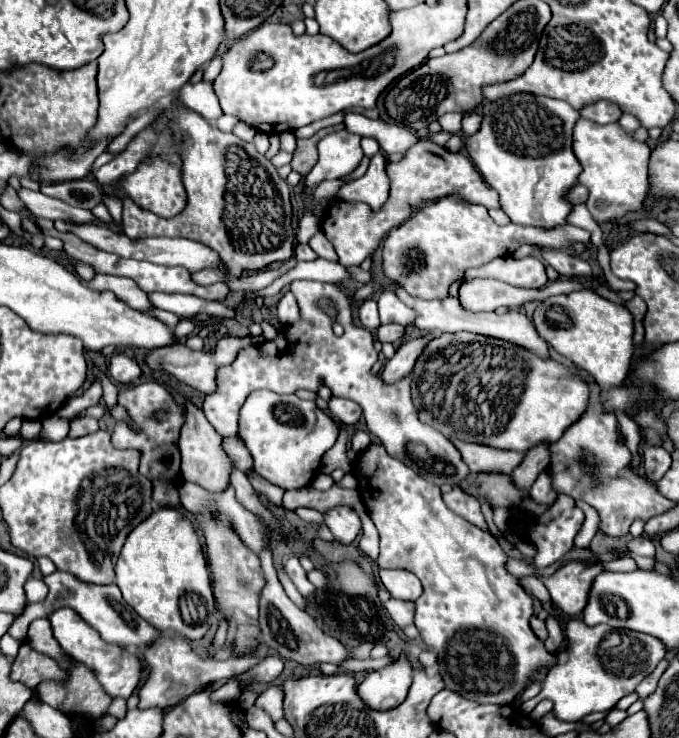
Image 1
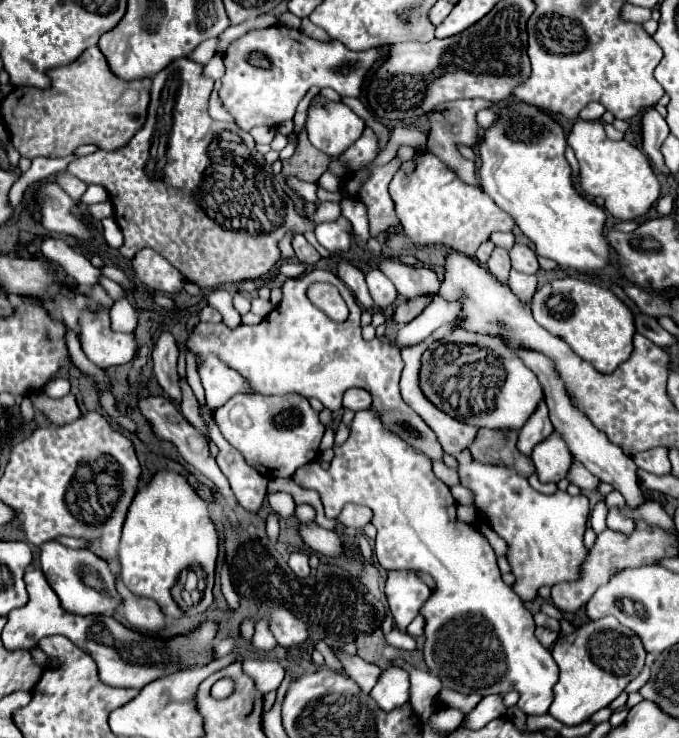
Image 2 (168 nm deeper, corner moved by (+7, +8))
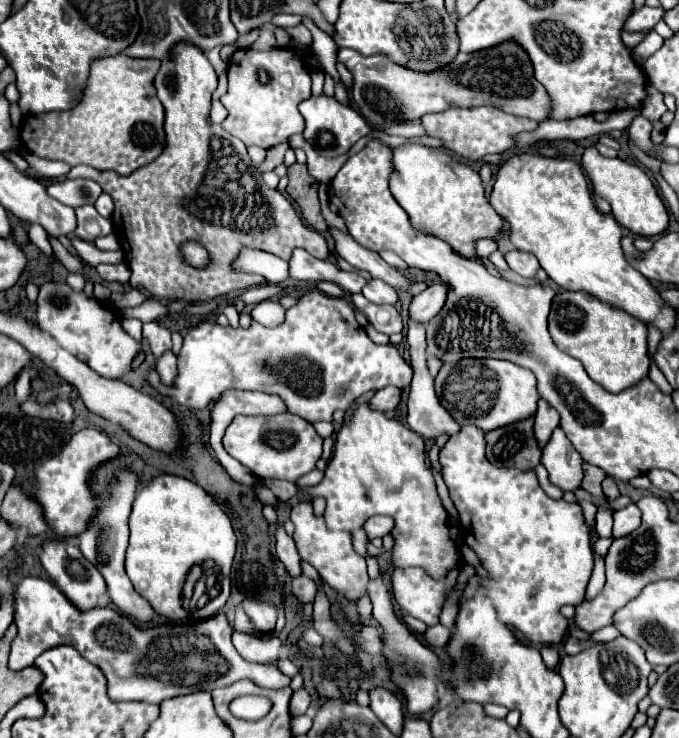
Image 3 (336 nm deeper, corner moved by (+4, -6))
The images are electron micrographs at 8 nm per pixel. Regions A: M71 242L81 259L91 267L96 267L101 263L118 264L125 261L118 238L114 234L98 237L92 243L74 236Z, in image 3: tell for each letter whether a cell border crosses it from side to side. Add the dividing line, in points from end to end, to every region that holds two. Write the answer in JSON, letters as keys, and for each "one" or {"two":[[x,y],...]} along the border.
{"A":{"two":[[94,242],[102,250],[120,250]]}}

